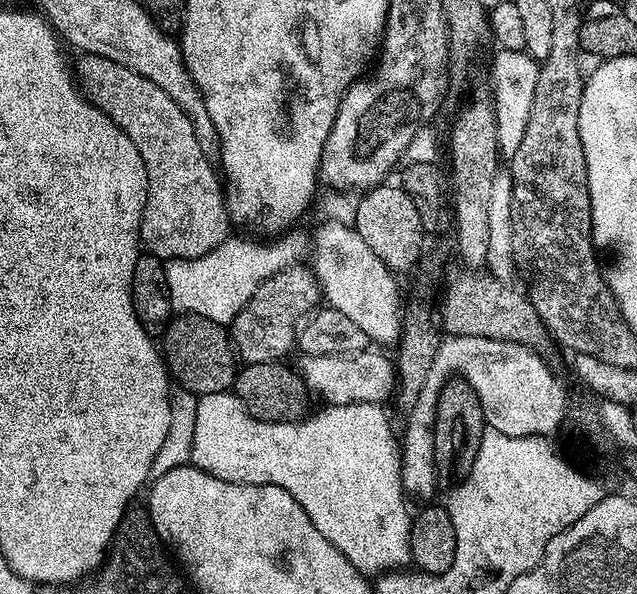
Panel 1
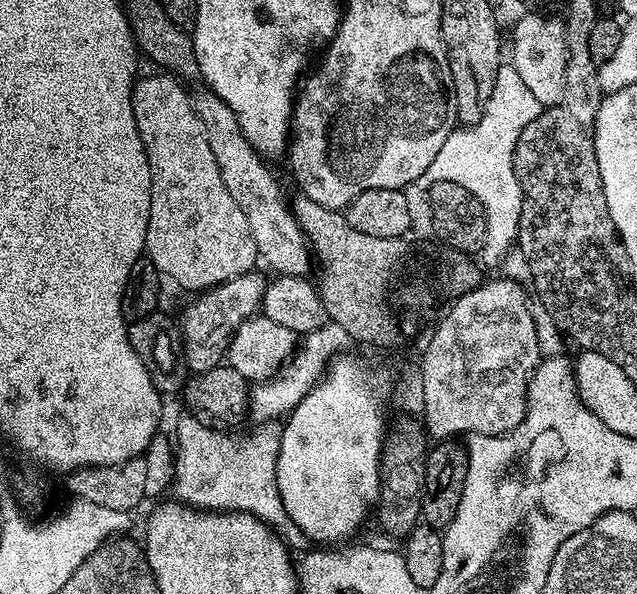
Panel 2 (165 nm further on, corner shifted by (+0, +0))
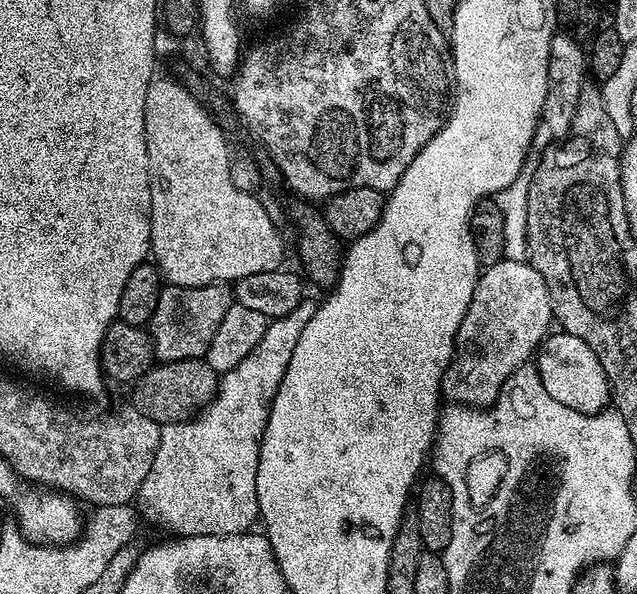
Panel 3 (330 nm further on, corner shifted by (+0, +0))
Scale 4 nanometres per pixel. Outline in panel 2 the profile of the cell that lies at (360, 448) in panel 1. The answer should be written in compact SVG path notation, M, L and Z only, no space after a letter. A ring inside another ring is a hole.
M184 414L176 424L174 451L176 479L171 491L179 503L213 512L248 512L265 522L282 512L276 481L276 463L280 453L281 425L264 422L252 434L239 440L224 432L215 432L195 414Z

